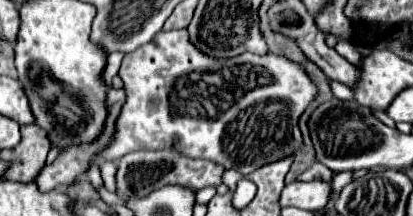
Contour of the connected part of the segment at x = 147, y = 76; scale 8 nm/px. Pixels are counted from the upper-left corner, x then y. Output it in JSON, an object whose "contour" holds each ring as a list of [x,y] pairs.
{"contour":[[[188,29],[160,31],[150,43],[128,53],[118,73],[128,97],[116,121],[114,143],[98,155],[104,161],[120,159],[126,153],[142,149],[174,149],[186,157],[208,159],[220,163],[224,169],[236,169],[242,175],[250,175],[250,171],[290,157],[302,149],[298,119],[318,97],[316,83],[300,63],[274,53],[242,53],[230,59],[216,59],[194,47]]]}

